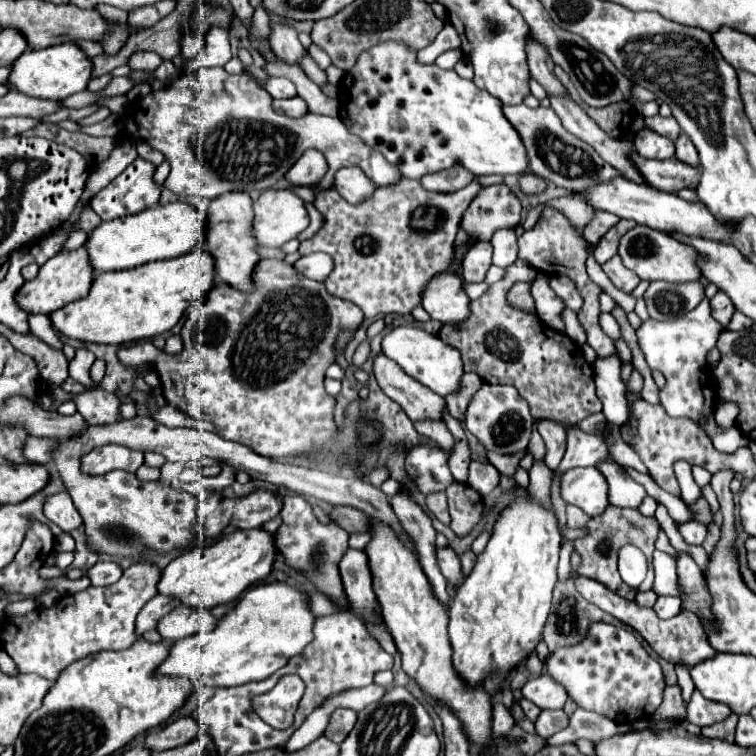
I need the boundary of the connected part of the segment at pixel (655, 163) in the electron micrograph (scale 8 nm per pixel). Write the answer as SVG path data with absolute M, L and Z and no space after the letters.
M635 149L631 151L631 161L641 173L641 177L655 185L657 189L667 189L677 193L683 187L697 187L699 183L699 167L689 167L679 159L645 159Z

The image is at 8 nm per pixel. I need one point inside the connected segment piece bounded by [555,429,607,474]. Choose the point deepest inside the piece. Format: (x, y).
(592, 449)

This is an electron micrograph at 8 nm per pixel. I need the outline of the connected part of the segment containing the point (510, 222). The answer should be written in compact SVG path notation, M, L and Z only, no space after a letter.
M491 185L483 187L467 213L463 213L463 229L469 237L477 237L479 241L489 241L491 235L501 227L515 227L519 223L521 203L517 195L507 185Z

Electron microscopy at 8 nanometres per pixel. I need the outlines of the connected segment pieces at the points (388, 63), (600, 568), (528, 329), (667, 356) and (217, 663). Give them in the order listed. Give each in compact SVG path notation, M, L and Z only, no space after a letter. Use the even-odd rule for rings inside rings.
M397 41L375 45L367 53L359 55L355 69L345 73L339 83L339 107L339 117L347 129L379 151L387 161L391 161L391 165L397 165L401 175L407 179L419 179L427 173L451 169L455 165L465 167L477 177L517 175L529 167L523 139L505 117L503 103L499 99L481 91L473 81L459 77L455 71L419 63L417 55Z
M609 507L601 517L595 517L589 521L589 533L581 539L575 541L575 549L581 553L583 557L583 563L579 567L579 575L585 575L585 577L591 577L591 579L597 579L601 581L603 585L607 585L609 589L613 589L615 593L623 595L623 597L629 597L629 599L635 599L639 591L649 591L651 585L653 585L653 571L651 571L651 553L653 553L653 543L657 539L657 529L659 529L659 523L655 517L643 517L639 513L639 509L621 509L621 507ZM623 545L635 545L639 547L647 561L649 561L649 571L647 571L647 579L637 587L629 587L619 571L617 571L617 553Z
M517 259L505 269L501 281L489 285L477 301L471 301L471 317L463 325L443 325L439 337L461 353L465 373L475 371L491 385L513 385L529 403L535 419L575 425L603 407L595 391L593 365L585 361L581 345L565 333L551 329L535 313L523 313L505 303L505 289L515 281L531 281L531 273L535 269Z
M703 299L685 317L679 317L679 321L665 323L647 319L637 329L639 347L647 359L647 365L651 369L659 369L667 379L665 391L661 391L661 405L667 409L667 413L671 413L671 417L691 417L693 421L699 421L703 413L713 411L715 391L705 375L709 375L707 355L715 347L721 329L723 327L711 317L709 299Z
M265 583L249 589L241 601L235 605L233 611L229 611L211 633L199 633L185 637L183 641L177 641L171 649L167 659L157 667L159 677L183 677L189 679L197 689L201 687L233 687L243 685L251 681L261 681L281 669L295 653L301 653L307 643L313 641L313 621L315 615L307 607L307 597L297 587L291 587L287 583Z

